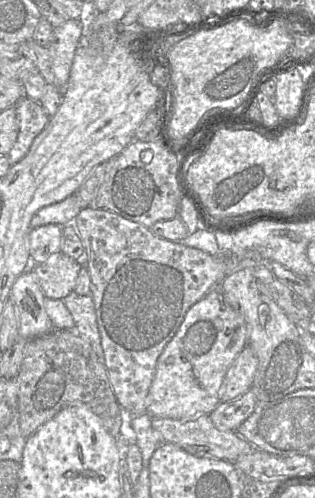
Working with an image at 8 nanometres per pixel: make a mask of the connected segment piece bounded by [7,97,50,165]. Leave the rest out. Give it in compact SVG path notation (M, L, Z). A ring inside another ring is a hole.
M27 97L19 99L14 108L19 122L19 132L16 142L7 154L11 165L25 157L33 140L50 120L39 102Z

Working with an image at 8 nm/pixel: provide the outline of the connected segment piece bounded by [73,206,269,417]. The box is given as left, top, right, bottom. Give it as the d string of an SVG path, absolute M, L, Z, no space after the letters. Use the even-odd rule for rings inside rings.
M87 206L73 221L85 254L80 264L86 266L97 316L97 324L106 368L113 393L121 409L131 416L146 413L149 389L159 356L180 327L187 311L209 291L219 288L228 275L269 263L257 249L231 256L212 256L202 250L154 235L150 228L127 220L113 212Z

